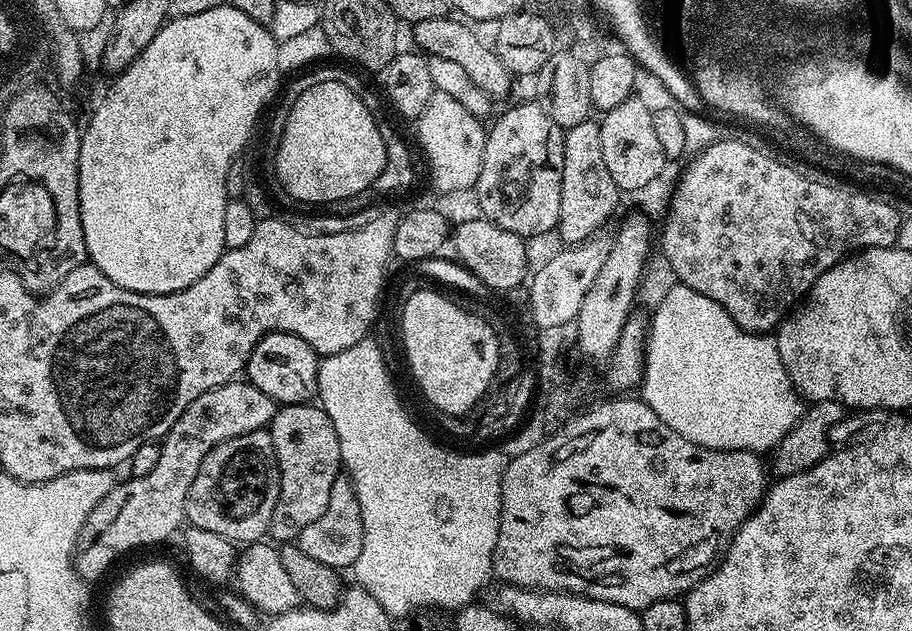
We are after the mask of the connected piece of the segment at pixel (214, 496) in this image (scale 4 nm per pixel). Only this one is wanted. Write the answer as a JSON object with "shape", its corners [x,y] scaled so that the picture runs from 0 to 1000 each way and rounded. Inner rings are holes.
{"shape":[[[297,683],[265,688],[261,694],[245,697],[239,707],[235,707],[235,713],[230,713],[230,719],[226,719],[226,726],[221,726],[221,739],[217,739],[217,751],[208,769],[202,816],[205,829],[212,837],[230,840],[230,846],[239,846],[245,856],[271,865],[288,857],[294,849],[296,815],[300,815],[306,781],[307,746],[300,719]]]}

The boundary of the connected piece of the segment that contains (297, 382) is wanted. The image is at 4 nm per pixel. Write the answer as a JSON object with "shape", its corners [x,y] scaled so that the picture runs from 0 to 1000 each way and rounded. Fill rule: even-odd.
{"shape":[[[294,526],[279,548],[270,585],[271,607],[308,640],[336,640],[349,623],[352,566],[331,536],[313,526]]]}

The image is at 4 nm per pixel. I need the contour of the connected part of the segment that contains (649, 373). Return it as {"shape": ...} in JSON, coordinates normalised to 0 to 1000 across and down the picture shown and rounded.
{"shape":[[[741,447],[713,501],[711,544],[706,559],[706,639],[748,694],[765,707],[792,713],[841,718],[850,710],[884,651],[883,635],[866,605],[857,567],[853,567],[850,531],[814,523],[774,466]]]}

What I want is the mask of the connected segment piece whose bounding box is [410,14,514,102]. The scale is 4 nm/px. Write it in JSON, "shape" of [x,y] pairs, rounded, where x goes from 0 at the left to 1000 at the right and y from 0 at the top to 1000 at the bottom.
{"shape":[[[488,22],[480,29],[467,29],[467,35],[451,40],[452,63],[457,70],[453,71],[462,84],[489,92],[489,98],[499,98],[501,105],[507,105],[507,111],[511,111],[512,120],[515,122],[515,130],[520,130],[520,136],[532,146],[536,160],[550,157],[561,139],[563,116],[557,114],[555,105],[550,105],[550,98],[536,71],[534,76],[529,65],[522,63],[522,51],[518,46],[521,43],[516,36],[504,29],[495,32],[493,25]]]}

